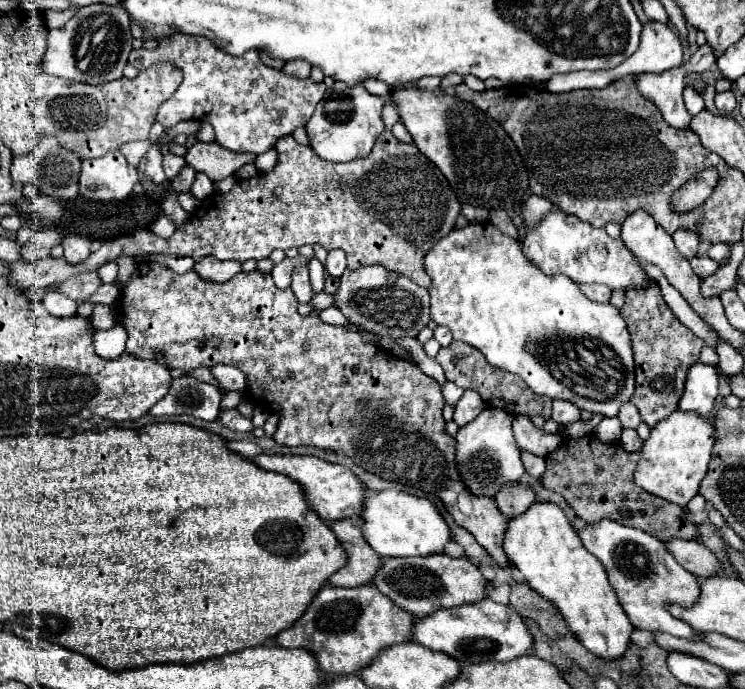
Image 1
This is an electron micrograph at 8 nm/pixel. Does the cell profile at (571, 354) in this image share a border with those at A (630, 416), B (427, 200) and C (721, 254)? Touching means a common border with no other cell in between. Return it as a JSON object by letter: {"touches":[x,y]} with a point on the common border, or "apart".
{"A":{"touches":[621,408]},"B":{"touches":[425,256]},"C":"apart"}

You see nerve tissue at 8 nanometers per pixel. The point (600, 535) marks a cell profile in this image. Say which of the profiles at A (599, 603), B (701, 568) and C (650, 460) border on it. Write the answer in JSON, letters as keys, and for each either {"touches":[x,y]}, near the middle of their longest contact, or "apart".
{"A":{"touches":[607,579]},"B":{"touches":[679,562]},"C":"apart"}

